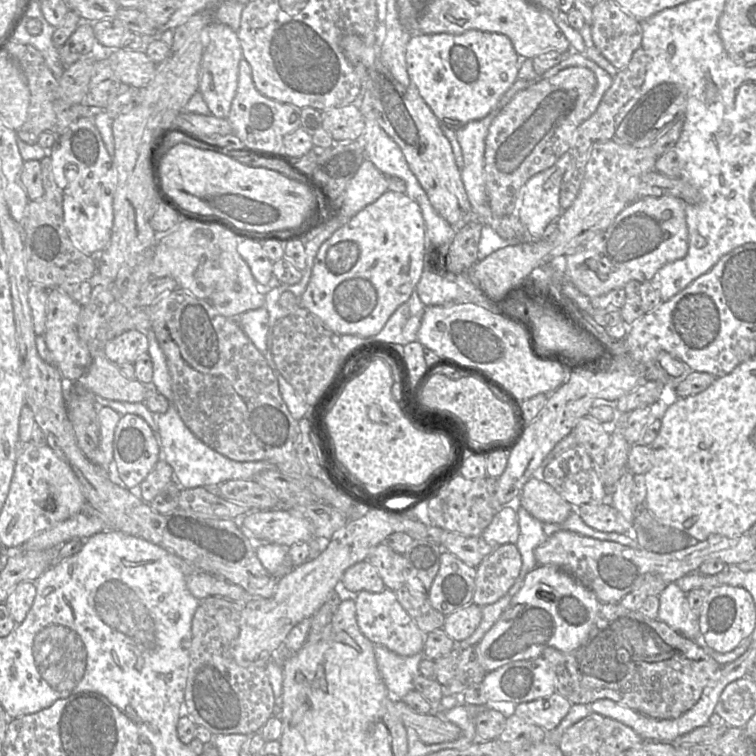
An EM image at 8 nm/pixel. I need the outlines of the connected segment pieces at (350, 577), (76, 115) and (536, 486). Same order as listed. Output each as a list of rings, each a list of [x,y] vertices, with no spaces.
[[[367,560],[349,567],[342,576],[340,587],[355,593],[361,591],[380,593],[386,589],[377,569]]]
[[[12,41],[6,46],[6,51],[23,71],[29,91],[30,103],[25,123],[16,131],[17,136],[24,143],[36,145],[42,132],[51,132],[55,135],[62,134],[73,122],[81,117],[93,118],[104,108],[90,107],[82,104],[68,104],[58,99],[58,81],[47,67],[42,54],[33,46],[17,44]]]
[[[539,475],[531,477],[524,485],[518,503],[542,523],[563,523],[572,512],[572,505]]]

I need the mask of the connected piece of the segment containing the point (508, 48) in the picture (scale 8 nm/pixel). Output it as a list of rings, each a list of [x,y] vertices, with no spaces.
[[[468,30],[461,34],[413,33],[406,47],[411,83],[441,124],[454,131],[484,118],[518,79],[522,58],[504,34]]]

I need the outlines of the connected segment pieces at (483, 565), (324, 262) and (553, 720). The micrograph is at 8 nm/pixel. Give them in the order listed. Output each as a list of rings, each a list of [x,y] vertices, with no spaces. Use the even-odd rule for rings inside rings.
[[[515,544],[495,547],[476,567],[472,602],[481,608],[497,602],[514,585],[521,566],[521,555]]]
[[[387,190],[320,246],[300,307],[310,311],[338,335],[374,336],[383,329],[396,309],[408,301],[423,271],[428,270],[424,262],[425,252],[426,230],[419,205],[406,193]]]
[[[554,692],[549,697],[518,704],[514,714],[528,723],[543,728],[548,733],[559,725],[571,706],[566,698]]]

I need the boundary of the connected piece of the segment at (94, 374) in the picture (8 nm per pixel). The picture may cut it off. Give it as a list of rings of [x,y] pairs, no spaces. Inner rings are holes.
[[[101,350],[96,351],[79,383],[105,399],[130,403],[144,402],[148,391],[148,386],[137,379],[125,378],[118,365],[109,361]]]

